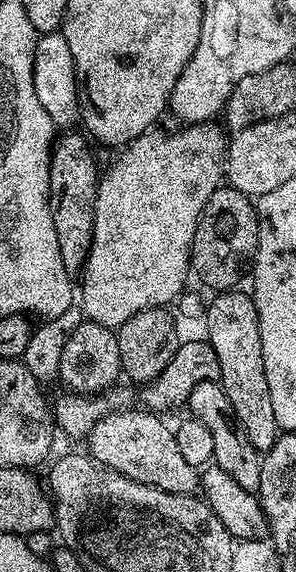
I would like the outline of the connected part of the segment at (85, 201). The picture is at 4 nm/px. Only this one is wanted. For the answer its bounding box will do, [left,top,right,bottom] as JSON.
[49,132,99,272]

